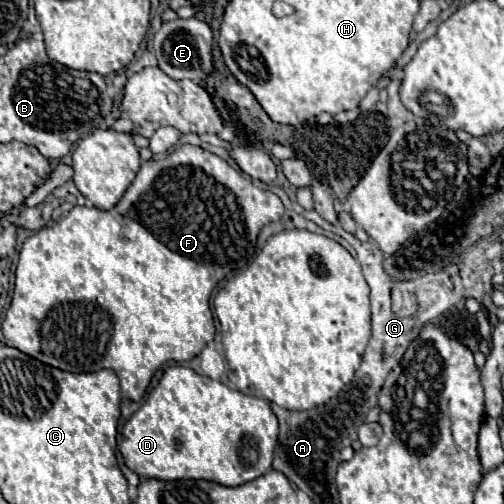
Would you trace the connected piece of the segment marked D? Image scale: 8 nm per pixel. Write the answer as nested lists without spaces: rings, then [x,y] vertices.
[[[169,366],[165,372],[163,372],[163,378],[159,380],[159,384],[149,392],[147,400],[143,402],[143,406],[127,420],[127,424],[123,426],[123,440],[119,444],[119,452],[123,454],[123,460],[125,460],[125,466],[133,472],[137,472],[141,478],[157,478],[157,480],[211,480],[211,482],[217,482],[217,484],[223,484],[223,486],[241,486],[245,482],[251,482],[255,478],[259,478],[261,474],[265,474],[269,468],[271,468],[271,460],[273,460],[273,450],[275,450],[275,444],[277,444],[277,434],[279,434],[279,426],[277,426],[277,416],[273,414],[271,406],[267,400],[263,398],[255,398],[255,396],[247,396],[239,390],[233,390],[217,380],[211,380],[207,376],[201,376],[197,374],[195,370],[191,368],[185,368],[185,366]]]

